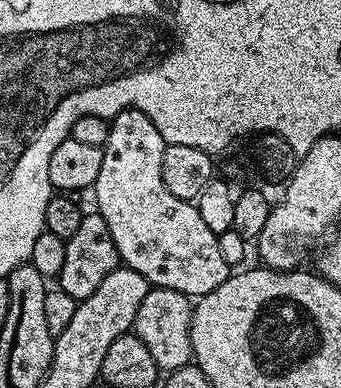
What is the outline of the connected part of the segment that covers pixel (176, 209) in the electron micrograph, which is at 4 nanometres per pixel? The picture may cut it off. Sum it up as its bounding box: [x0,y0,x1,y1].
[93,110,233,300]

